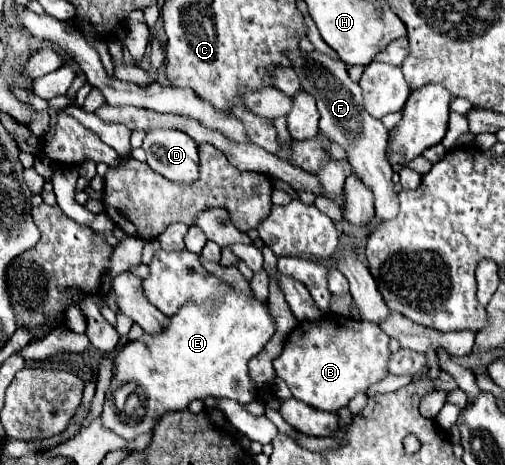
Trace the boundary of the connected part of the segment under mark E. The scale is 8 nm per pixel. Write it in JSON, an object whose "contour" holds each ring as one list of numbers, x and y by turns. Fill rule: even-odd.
{"contour":[[236,289,224,297,224,303,216,307,216,311,204,311,196,305,184,305,178,315,174,315,168,327,160,335,144,333,140,339,130,341,114,355,114,385,106,391,104,411,100,415,102,425,124,439,136,439,142,433,154,429,158,419,168,411,186,411,194,399,206,397,236,397,238,403,254,401,254,385,248,375,248,361,262,351,268,343,270,335,274,335,274,321,268,313,268,307,256,301,254,297,244,297],[120,385,132,385,132,391,126,401,114,399,114,389]]}

